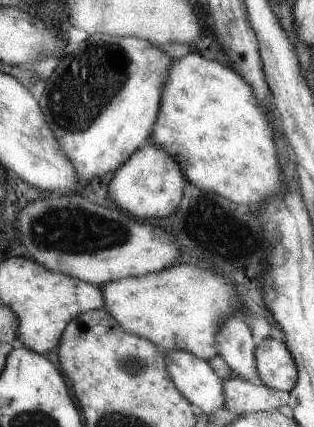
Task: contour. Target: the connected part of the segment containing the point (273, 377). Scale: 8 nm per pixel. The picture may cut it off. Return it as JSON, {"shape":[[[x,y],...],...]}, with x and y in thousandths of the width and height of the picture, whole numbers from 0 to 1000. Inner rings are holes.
{"shape":[[[847,789],[812,820],[825,897],[908,925],[930,913],[949,885],[927,824],[904,801]]]}

